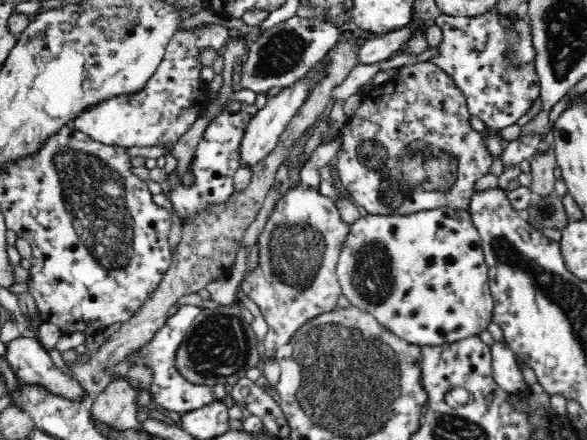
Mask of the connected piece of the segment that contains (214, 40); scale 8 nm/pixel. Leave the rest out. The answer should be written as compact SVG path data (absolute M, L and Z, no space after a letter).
M211 22L177 30L169 40L161 64L143 90L133 93L133 96L109 98L83 111L74 122L75 129L103 144L127 148L164 147L168 151L163 156L171 154L173 146L212 104L208 83L201 80L204 67L199 60L201 51L213 49L222 52L232 34L226 26Z

